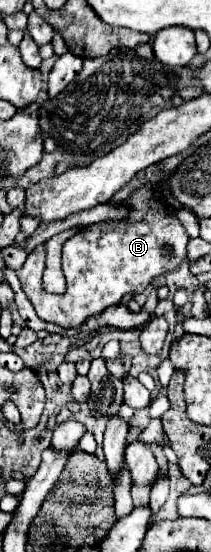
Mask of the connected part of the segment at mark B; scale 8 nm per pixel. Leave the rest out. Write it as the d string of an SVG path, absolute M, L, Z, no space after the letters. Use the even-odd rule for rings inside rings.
M141 188L141 190L137 190L133 194L131 216L127 220L123 220L123 222L101 222L101 224L93 224L93 226L89 226L87 230L75 234L71 240L67 240L63 244L63 256L61 258L63 258L63 274L67 278L67 292L63 296L47 294L43 290L43 282L41 282L41 276L43 276L43 270L45 270L45 248L43 246L35 248L29 254L27 262L17 270L17 276L19 276L19 282L21 282L23 292L27 294L27 298L31 300L31 304L35 306L35 312L37 312L37 316L41 320L59 324L63 328L77 328L89 316L97 316L105 308L109 308L111 304L121 302L121 298L127 292L133 292L133 294L143 292L151 284L151 280L155 280L157 276L161 276L161 274L165 274L169 270L175 270L185 260L187 242L189 242L187 232L183 230L183 226L179 224L177 218L173 218L173 216L167 214L167 208L159 202L157 194L151 188ZM165 248L171 248L173 250L171 256L167 256L163 252Z

